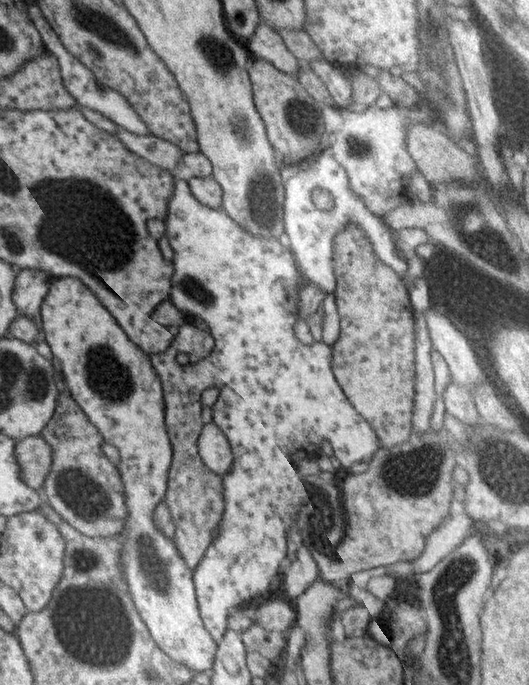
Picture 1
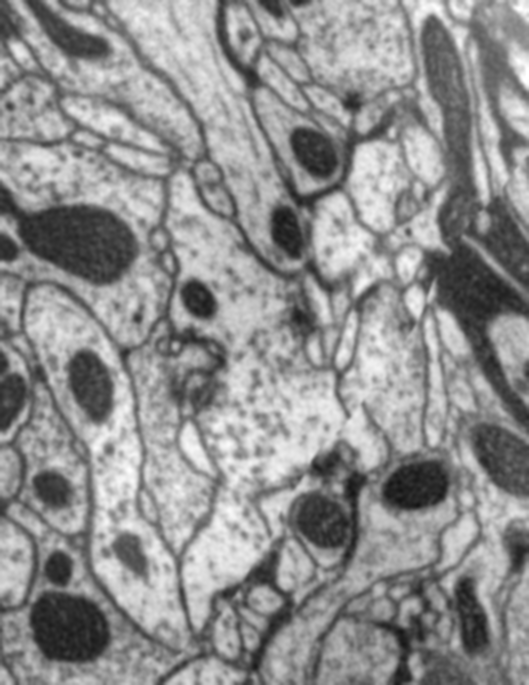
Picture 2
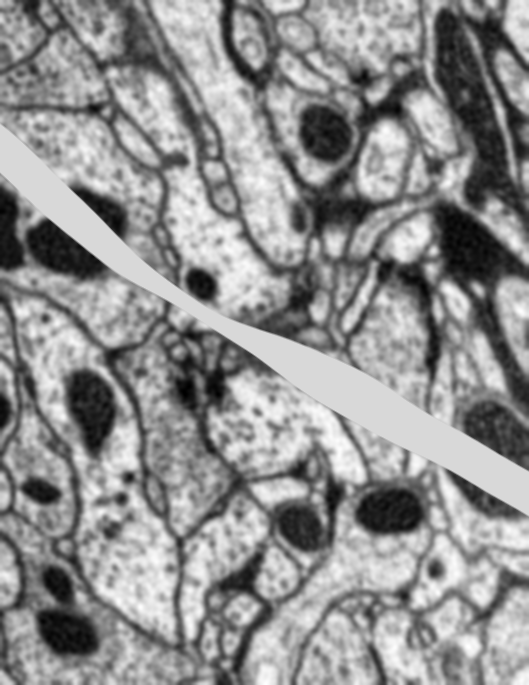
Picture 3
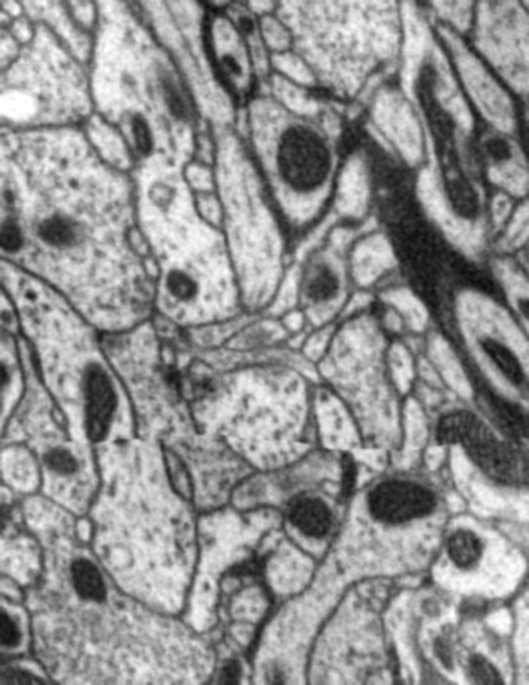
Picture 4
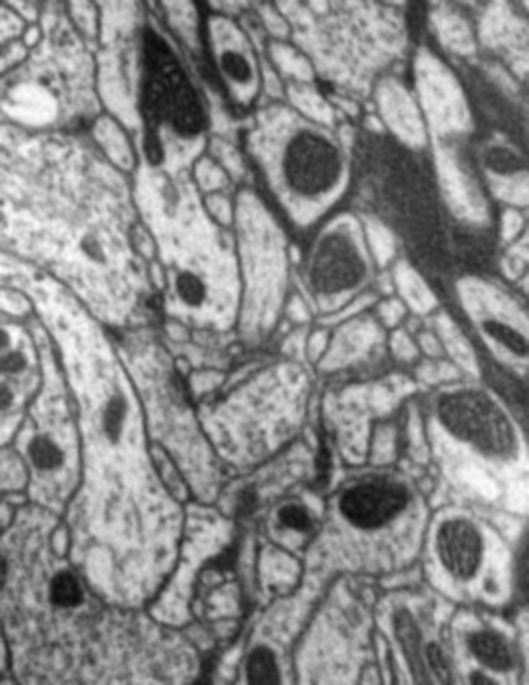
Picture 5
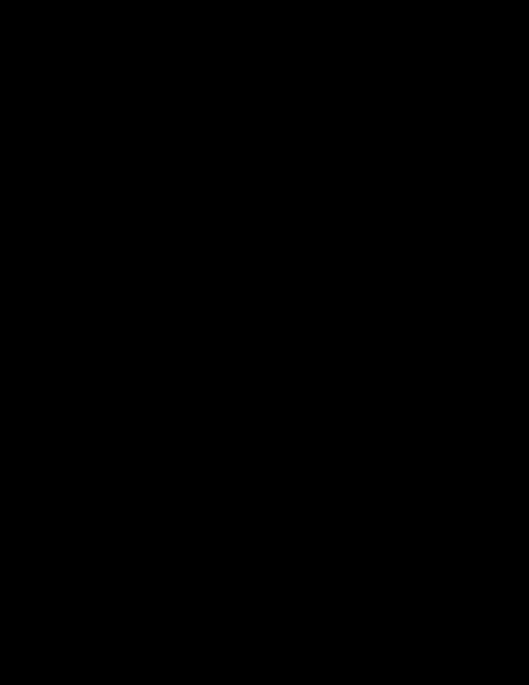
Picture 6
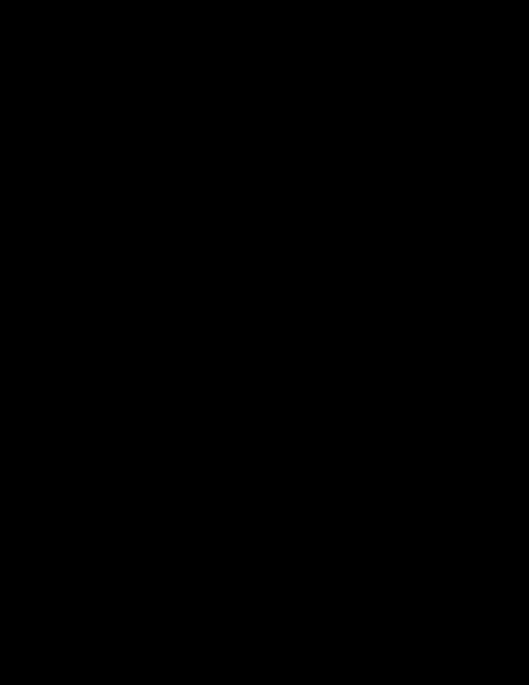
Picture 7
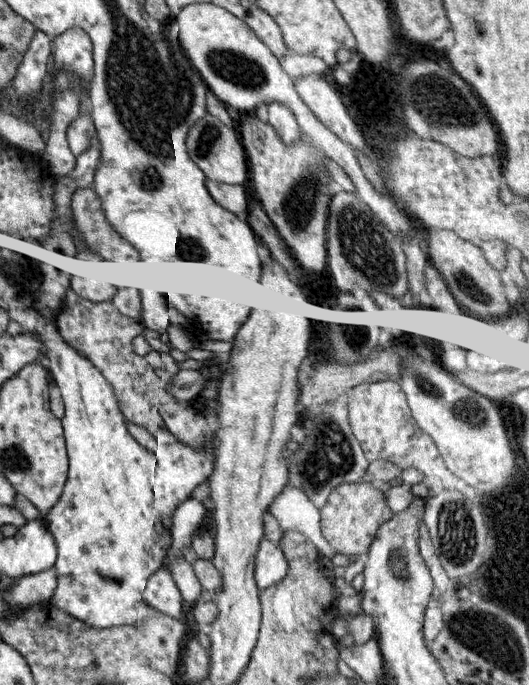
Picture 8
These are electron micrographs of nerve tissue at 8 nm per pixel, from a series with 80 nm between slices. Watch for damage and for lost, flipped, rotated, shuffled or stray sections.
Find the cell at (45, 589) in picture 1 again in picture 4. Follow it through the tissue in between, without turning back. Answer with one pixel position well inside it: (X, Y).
(22, 558)

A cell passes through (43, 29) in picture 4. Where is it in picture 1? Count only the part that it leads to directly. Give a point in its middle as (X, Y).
(40, 86)

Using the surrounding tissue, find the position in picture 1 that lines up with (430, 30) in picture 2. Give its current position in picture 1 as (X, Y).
(426, 15)

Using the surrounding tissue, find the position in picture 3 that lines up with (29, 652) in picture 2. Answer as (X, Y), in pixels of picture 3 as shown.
(29, 654)

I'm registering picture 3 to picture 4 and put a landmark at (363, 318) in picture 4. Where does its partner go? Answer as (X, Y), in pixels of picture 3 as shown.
(393, 292)

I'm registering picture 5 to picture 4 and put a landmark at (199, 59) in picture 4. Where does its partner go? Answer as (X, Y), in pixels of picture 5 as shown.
(202, 55)

